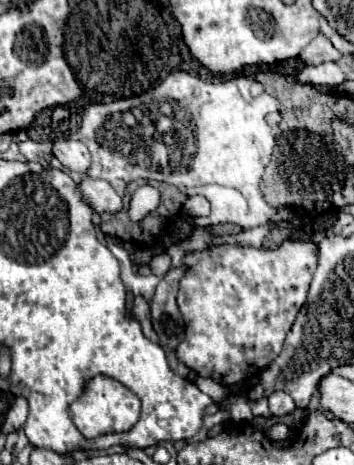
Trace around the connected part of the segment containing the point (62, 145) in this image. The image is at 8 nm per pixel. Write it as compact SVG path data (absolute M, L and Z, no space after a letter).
M56 139L52 145L54 157L68 167L70 171L86 173L90 165L90 153L88 147L82 141L68 141L68 139Z

